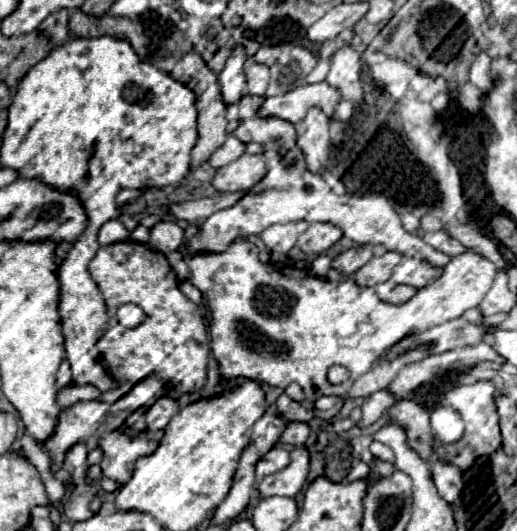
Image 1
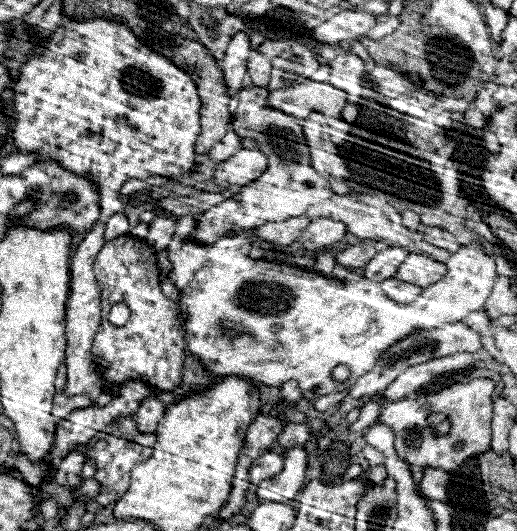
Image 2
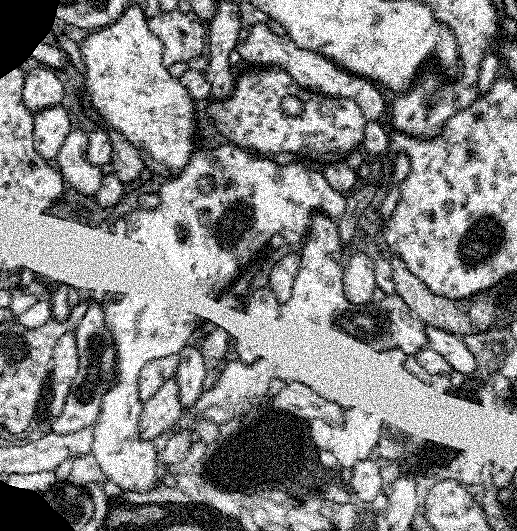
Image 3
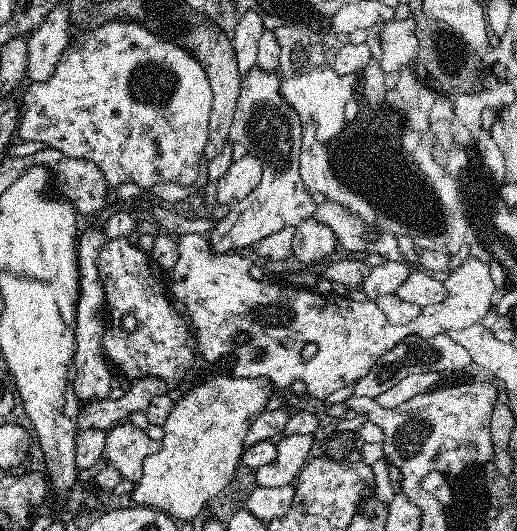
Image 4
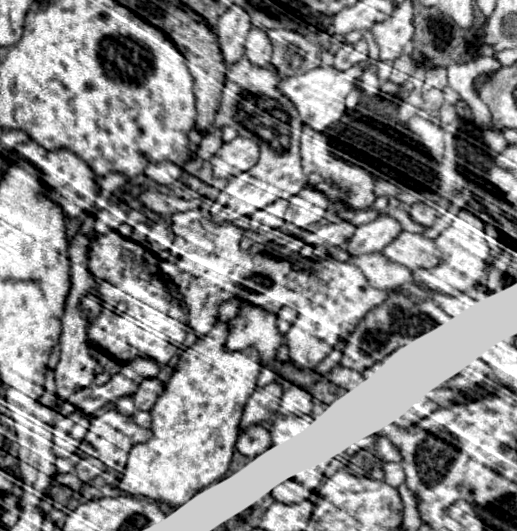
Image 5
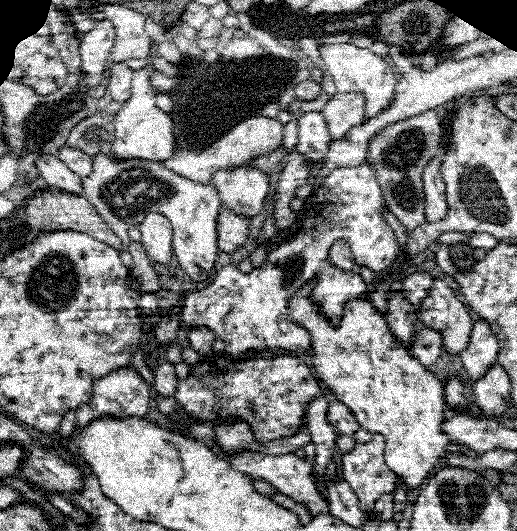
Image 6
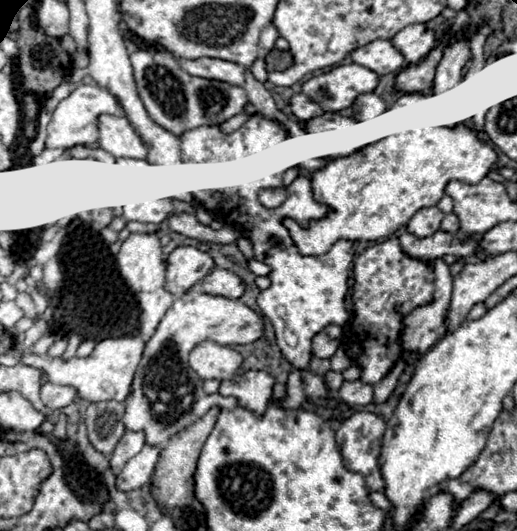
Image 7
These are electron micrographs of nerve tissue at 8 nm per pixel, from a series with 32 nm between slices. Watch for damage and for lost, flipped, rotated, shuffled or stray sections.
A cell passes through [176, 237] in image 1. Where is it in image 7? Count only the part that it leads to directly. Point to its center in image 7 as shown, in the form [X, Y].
[322, 345]

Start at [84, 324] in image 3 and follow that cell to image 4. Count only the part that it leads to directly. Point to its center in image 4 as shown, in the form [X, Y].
[413, 356]

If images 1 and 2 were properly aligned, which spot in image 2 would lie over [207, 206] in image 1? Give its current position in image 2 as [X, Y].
[204, 201]

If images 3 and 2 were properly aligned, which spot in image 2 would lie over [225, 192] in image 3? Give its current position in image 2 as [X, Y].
[241, 322]

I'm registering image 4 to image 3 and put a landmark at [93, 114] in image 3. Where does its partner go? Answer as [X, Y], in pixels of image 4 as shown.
[236, 477]

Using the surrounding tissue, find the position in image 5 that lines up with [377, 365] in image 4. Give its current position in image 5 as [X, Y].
[361, 332]

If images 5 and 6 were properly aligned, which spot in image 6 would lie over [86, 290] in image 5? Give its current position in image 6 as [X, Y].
[217, 433]

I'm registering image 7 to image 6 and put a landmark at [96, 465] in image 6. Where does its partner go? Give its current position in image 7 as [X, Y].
[426, 479]

